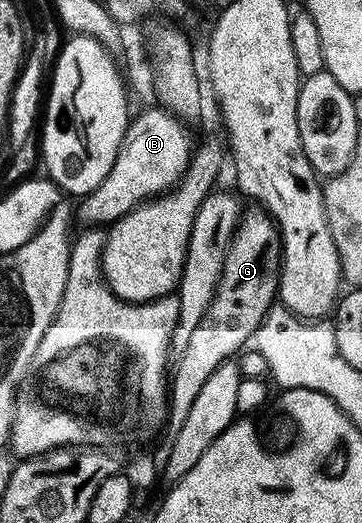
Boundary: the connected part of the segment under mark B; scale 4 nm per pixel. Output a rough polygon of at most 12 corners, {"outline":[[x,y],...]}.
{"outline":[[162,107],[130,118],[109,175],[77,205],[107,227],[179,184],[188,126]]}

